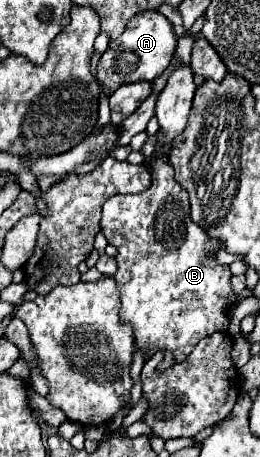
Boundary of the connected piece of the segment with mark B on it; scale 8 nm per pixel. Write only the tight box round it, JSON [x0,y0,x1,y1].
[101,161,233,363]

